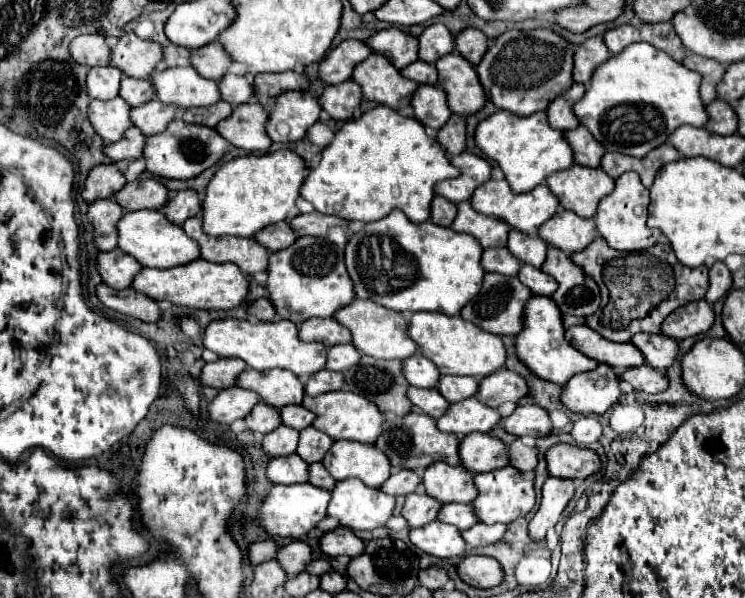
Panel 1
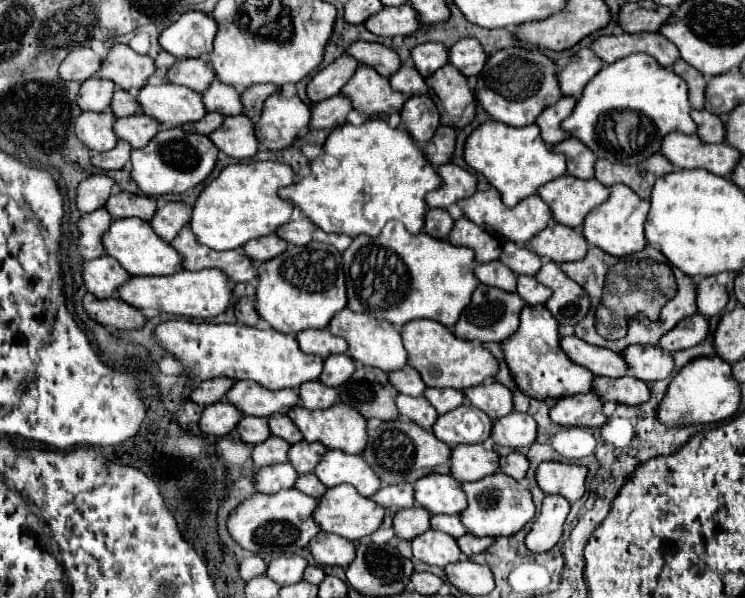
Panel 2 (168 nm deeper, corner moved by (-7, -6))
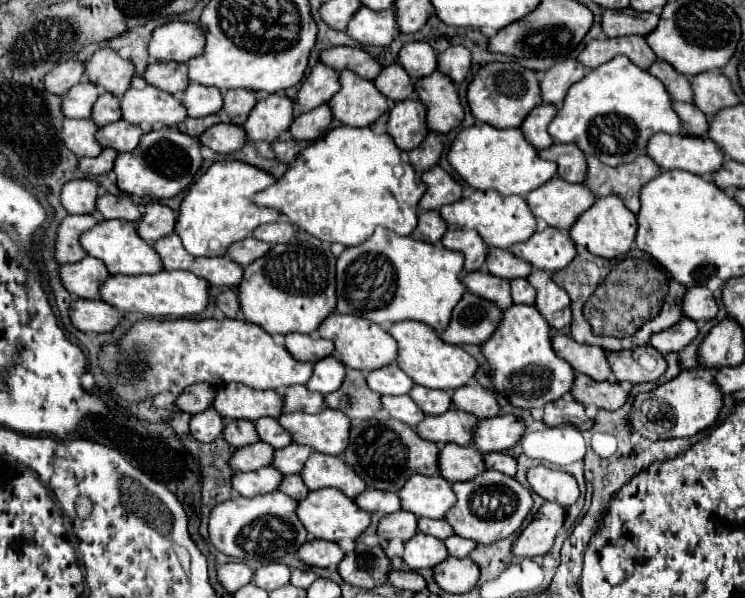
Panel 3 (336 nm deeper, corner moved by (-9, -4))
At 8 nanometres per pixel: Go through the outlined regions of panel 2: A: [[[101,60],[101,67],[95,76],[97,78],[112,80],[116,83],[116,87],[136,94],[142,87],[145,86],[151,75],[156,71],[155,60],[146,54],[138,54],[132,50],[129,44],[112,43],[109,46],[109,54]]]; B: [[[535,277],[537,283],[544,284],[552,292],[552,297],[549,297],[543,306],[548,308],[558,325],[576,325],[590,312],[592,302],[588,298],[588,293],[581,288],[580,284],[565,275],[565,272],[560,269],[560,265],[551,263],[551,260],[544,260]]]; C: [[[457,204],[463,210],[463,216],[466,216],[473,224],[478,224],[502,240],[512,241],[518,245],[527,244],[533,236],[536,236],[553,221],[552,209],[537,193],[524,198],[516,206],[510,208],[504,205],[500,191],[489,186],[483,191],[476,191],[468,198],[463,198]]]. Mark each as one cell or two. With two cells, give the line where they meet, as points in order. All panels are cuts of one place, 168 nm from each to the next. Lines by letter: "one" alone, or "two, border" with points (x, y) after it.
A: one
B: one
C: one

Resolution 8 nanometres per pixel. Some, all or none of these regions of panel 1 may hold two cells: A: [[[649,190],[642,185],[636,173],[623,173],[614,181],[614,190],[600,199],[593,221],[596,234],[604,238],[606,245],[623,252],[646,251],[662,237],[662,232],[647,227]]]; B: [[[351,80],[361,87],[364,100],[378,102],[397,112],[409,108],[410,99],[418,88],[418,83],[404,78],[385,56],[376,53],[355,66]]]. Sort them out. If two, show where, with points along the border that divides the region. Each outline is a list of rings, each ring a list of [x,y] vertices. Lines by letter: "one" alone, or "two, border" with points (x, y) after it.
A: one
B: one

